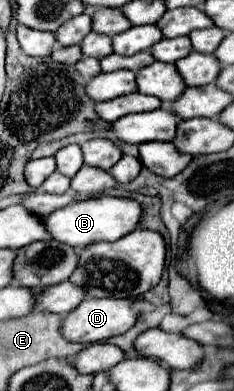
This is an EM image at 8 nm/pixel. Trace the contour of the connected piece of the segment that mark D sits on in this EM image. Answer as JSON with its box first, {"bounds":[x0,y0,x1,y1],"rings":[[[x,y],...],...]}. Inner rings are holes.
{"bounds":[62,298,140,344],"rings":[[[86,298],[62,322],[62,334],[70,342],[86,342],[86,344],[94,344],[100,340],[108,340],[112,336],[120,336],[128,332],[140,316],[140,312],[134,308],[134,302],[136,300],[132,298],[122,298],[122,300],[120,298]]]}

